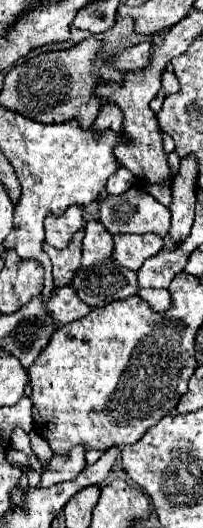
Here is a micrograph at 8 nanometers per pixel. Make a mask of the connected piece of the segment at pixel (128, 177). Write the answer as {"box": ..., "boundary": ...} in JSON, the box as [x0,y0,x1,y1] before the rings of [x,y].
{"box":[107,166,135,196],"boundary":[[[119,166],[119,170],[107,180],[107,194],[111,194],[111,196],[123,194],[133,184],[135,184],[135,176],[125,166]]]}

